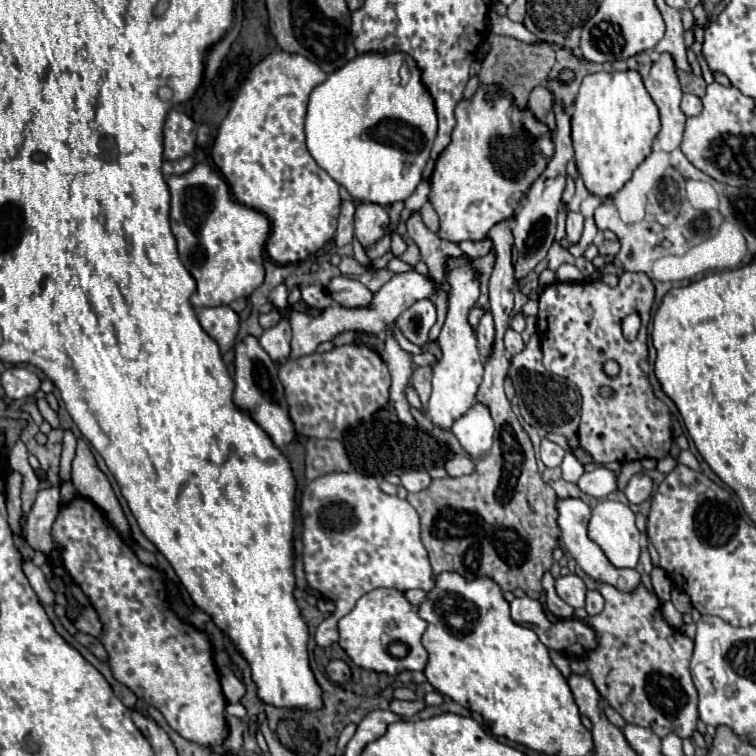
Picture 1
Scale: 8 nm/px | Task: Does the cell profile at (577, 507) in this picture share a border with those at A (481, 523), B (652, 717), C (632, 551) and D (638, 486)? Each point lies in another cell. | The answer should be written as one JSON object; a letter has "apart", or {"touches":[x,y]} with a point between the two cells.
{"A":{"touches":[556,520]},"B":{"touches":[618,588]},"C":{"touches":[600,546]},"D":"apart"}

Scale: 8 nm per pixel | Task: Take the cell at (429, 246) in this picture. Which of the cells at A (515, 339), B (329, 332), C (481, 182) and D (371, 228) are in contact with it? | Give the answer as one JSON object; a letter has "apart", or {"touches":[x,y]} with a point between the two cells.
{"A":"apart","B":{"touches":[435,286]},"C":{"touches":[445,239]},"D":"apart"}

